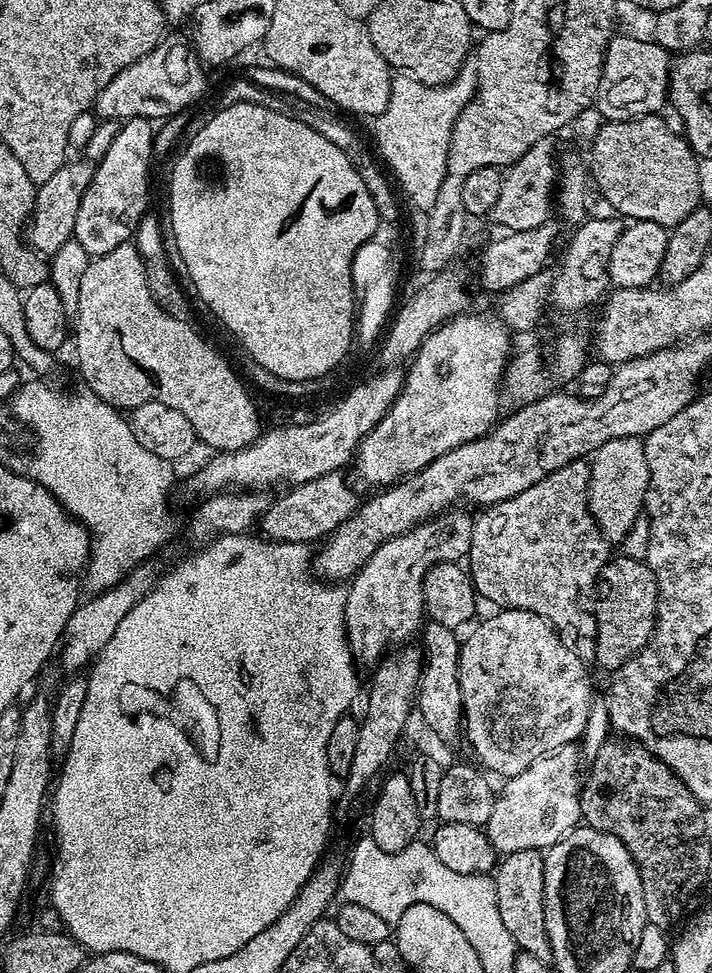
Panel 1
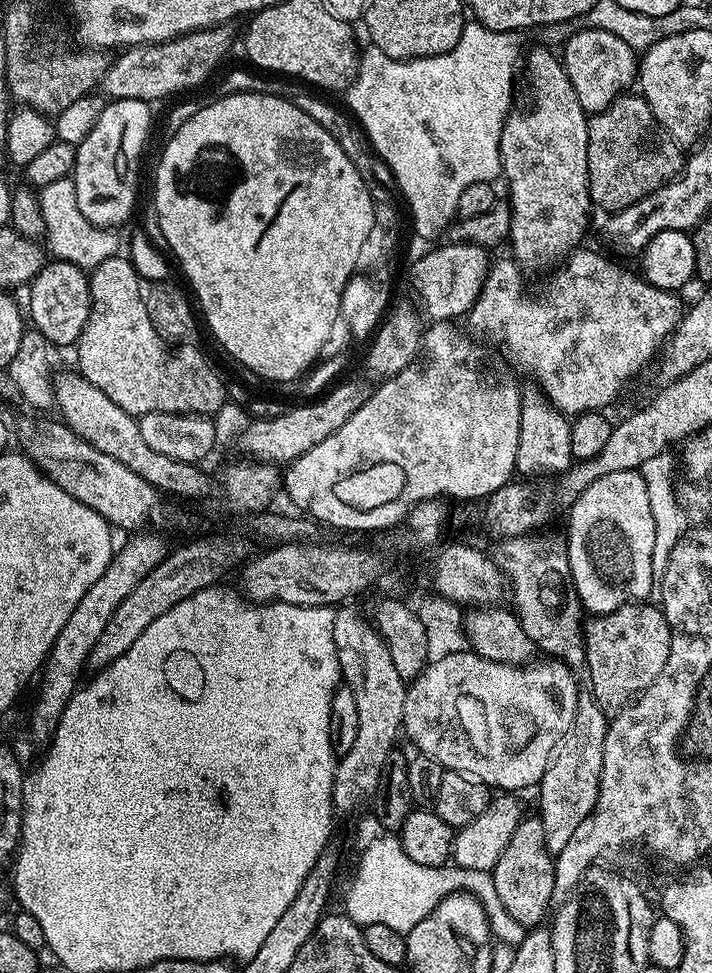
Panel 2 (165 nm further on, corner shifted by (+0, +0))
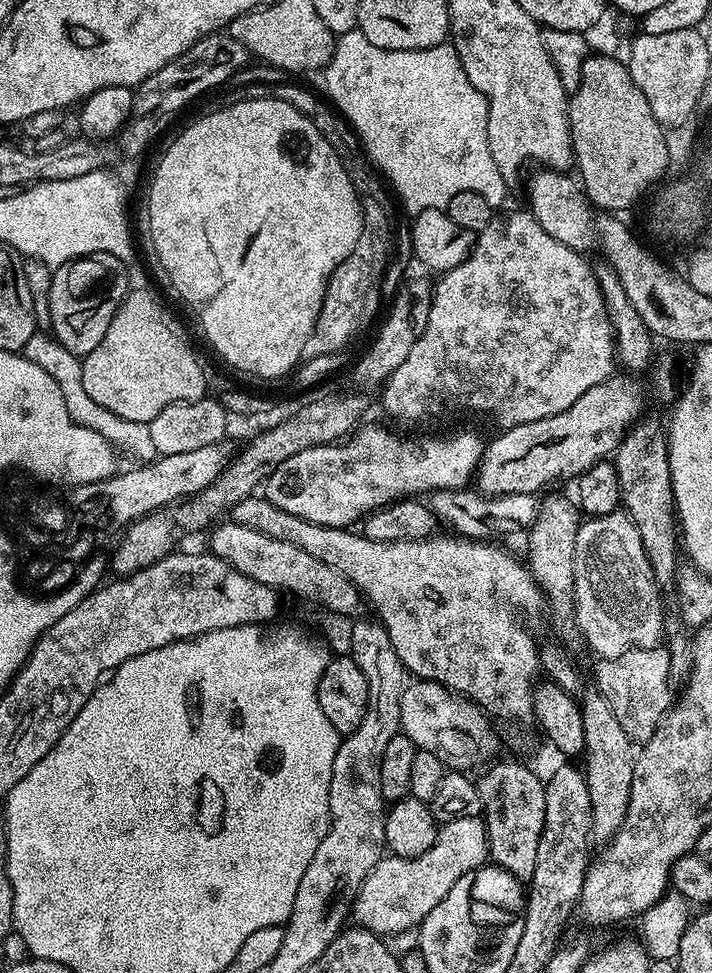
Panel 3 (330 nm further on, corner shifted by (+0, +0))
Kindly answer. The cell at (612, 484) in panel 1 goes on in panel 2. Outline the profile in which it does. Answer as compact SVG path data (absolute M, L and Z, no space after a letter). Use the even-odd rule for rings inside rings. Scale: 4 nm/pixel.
M640 470L602 474L573 502L567 516L569 526L580 535L580 545L568 548L568 562L571 579L576 579L574 592L585 613L605 616L627 604L647 601L651 592L653 595L654 519Z

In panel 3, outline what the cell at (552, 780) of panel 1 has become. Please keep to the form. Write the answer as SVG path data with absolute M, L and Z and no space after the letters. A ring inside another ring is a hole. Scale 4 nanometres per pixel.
M480 816L458 818L458 822L439 825L434 846L418 859L388 854L376 863L355 894L350 909L351 919L381 938L391 938L398 932L415 929L426 914L430 914L430 910L450 894L450 886L454 886L458 878L484 867L488 859L488 831L484 829Z

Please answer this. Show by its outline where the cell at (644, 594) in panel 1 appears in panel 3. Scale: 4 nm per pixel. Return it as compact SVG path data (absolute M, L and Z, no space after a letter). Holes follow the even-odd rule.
M667 647L626 650L626 654L617 660L600 660L597 665L595 691L606 698L610 710L614 710L618 726L622 726L637 745L644 745L656 733L664 715L674 704L672 688L668 685L672 672Z

